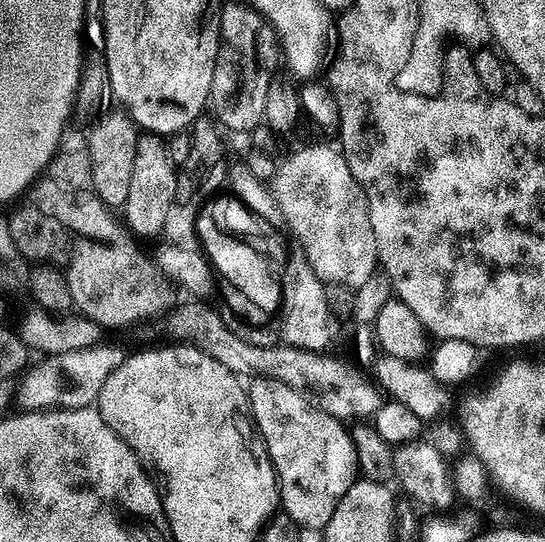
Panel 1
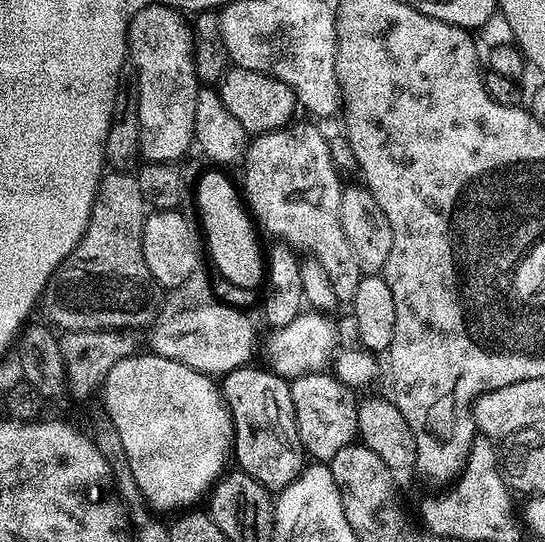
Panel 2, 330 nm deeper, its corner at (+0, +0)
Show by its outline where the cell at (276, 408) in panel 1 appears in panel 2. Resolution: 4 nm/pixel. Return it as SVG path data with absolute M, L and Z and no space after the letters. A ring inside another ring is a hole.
M267 367L236 368L222 376L222 395L232 416L232 439L234 441L234 460L237 460L239 471L257 480L263 488L279 490L290 486L300 477L306 467L306 453L296 425L294 402L290 398L290 384L285 377L277 376Z

